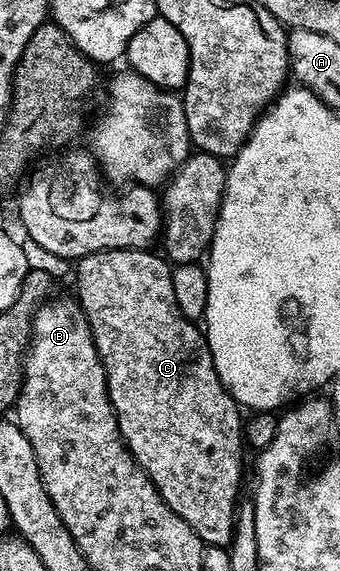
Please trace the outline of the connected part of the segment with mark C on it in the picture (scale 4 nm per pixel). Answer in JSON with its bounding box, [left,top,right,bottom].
[75,250,245,547]

